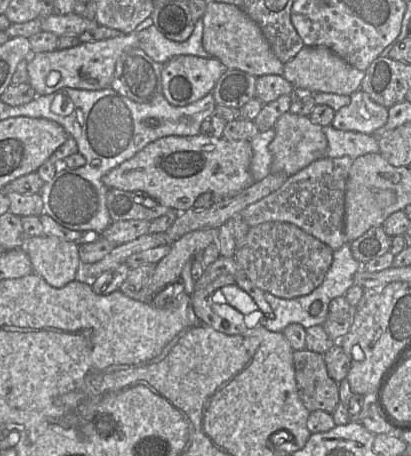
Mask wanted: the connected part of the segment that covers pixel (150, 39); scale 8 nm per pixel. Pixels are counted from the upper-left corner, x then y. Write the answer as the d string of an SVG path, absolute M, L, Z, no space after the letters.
M203 19L196 22L191 36L183 42L176 42L166 38L153 24L137 33L138 46L154 61L165 64L171 58L179 55L193 55L209 58L202 44Z

